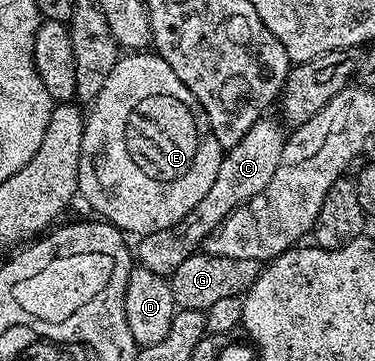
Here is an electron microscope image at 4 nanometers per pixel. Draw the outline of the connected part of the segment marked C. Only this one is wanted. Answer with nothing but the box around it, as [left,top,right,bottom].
[135,116,286,277]

